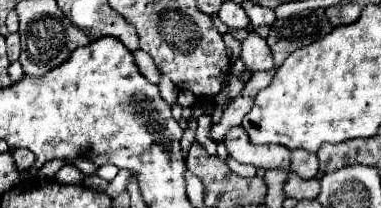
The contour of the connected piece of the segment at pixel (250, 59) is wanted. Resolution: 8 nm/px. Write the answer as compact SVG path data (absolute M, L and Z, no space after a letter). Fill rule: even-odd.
M248 33L248 37L242 41L242 53L240 53L240 61L246 65L246 69L254 71L270 71L274 67L272 55L266 47L266 41L256 35L256 33Z

